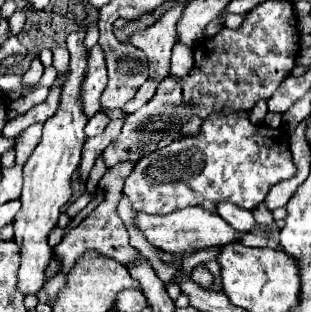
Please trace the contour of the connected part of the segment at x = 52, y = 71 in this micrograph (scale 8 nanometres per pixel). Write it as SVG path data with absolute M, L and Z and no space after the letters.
M53 66L46 67L42 78L36 85L27 89L27 94L34 90L37 86L45 86L47 88L50 88L55 80L56 75L57 71Z

